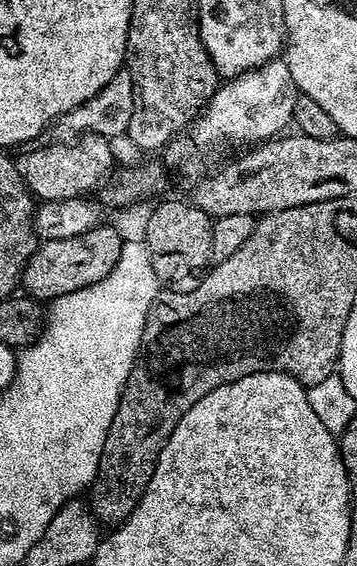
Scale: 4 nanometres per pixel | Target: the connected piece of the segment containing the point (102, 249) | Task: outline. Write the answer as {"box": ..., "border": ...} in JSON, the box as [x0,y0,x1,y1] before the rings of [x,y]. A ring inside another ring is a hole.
{"box":[20,224,122,300],"border":[[[108,224],[91,228],[79,236],[67,236],[67,240],[44,240],[27,260],[25,271],[21,273],[20,285],[23,290],[25,286],[24,293],[28,297],[38,300],[67,296],[103,280],[103,276],[115,268],[122,245],[120,232]]]}

